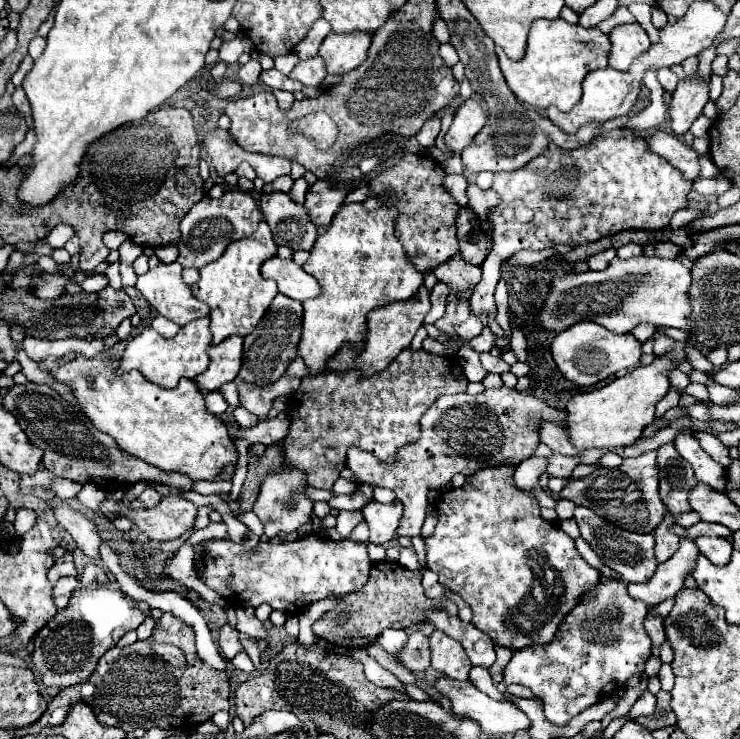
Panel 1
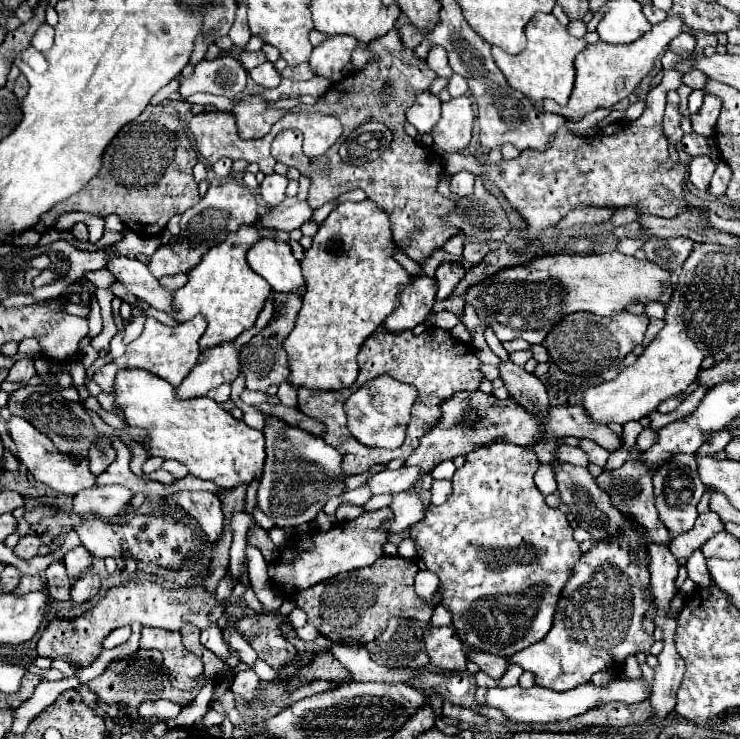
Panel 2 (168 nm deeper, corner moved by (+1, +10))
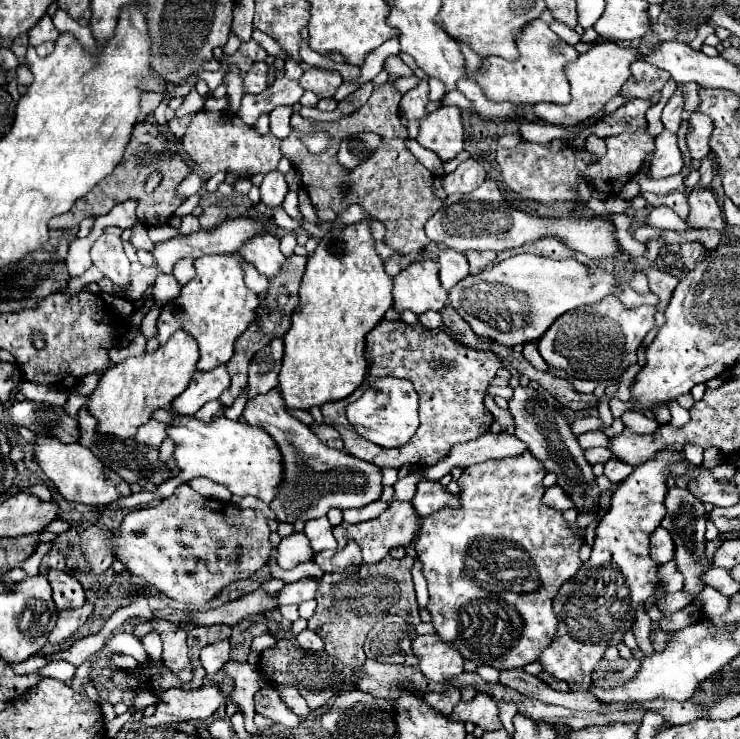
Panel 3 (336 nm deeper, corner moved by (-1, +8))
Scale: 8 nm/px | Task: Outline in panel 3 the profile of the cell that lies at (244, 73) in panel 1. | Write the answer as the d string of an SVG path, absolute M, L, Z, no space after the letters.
M250 39L250 41L246 41L246 43L242 43L242 47L240 47L240 51L246 55L246 57L250 57L252 61L264 61L266 59L266 51L254 41L254 39Z

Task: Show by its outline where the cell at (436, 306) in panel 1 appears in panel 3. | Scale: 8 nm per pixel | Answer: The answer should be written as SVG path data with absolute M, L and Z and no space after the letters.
M444 249L438 253L438 263L440 263L440 281L446 291L450 291L460 279L468 275L468 261L464 253Z

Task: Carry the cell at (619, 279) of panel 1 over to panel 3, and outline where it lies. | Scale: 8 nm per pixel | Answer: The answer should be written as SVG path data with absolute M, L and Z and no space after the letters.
M514 255L490 269L464 277L452 287L448 301L478 337L514 347L518 343L538 341L562 313L616 295L616 283L620 279L630 281L630 277L632 273L626 269L608 273L598 267L586 267L574 259L556 261L538 255Z

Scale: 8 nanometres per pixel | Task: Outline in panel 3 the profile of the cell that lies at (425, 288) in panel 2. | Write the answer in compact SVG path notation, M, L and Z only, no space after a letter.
M418 259L394 277L394 307L396 311L410 309L416 315L438 311L448 303L448 293L438 279L436 259Z

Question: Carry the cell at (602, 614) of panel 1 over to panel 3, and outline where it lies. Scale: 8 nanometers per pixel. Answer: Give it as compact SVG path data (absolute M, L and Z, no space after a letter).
M662 451L660 455L656 455L656 459L650 459L642 465L638 465L634 469L634 473L628 475L628 479L622 485L618 485L616 491L612 493L610 511L602 517L600 525L596 527L590 561L586 561L582 565L582 569L578 571L578 575L572 577L572 581L566 581L560 587L560 591L554 599L554 611L560 621L558 635L552 641L552 647L548 647L548 651L544 651L544 655L540 655L540 663L544 665L544 671L550 673L552 677L570 683L572 687L590 689L590 681L592 681L590 673L596 667L596 663L604 657L604 651L610 645L610 633L632 629L636 607L642 601L646 601L656 587L656 567L658 565L652 561L648 545L650 545L652 531L660 525L660 521L664 519L664 513L666 513L664 511L664 497L666 497L664 471L668 471L668 463L672 463L672 459L682 459L682 457L684 457L684 453Z

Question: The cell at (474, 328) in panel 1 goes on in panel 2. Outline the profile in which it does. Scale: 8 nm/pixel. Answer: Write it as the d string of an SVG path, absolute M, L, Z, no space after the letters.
M442 311L442 313L438 313L436 315L436 319L434 319L434 325L436 327L442 327L442 329L452 329L452 327L456 327L460 323L460 319L452 313L452 311Z

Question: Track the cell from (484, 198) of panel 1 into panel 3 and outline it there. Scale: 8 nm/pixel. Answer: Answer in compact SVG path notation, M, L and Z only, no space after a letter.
M468 159L468 161L462 161L456 167L456 171L442 177L442 189L446 191L446 195L470 193L480 183L484 183L484 175L486 175L484 167L476 159Z

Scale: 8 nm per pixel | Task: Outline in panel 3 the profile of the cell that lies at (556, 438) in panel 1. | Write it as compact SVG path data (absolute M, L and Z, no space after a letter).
M610 459L610 461L604 465L604 475L610 479L612 485L620 485L632 471L634 471L632 465L622 463L622 461L618 461L618 459Z

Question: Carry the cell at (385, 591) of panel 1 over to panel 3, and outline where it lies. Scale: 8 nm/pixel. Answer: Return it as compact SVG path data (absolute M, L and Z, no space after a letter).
M386 555L376 565L362 565L358 573L326 573L318 579L318 593L316 593L316 613L312 619L308 619L308 629L316 631L318 637L324 641L324 651L350 665L350 667L362 667L366 661L366 655L362 651L364 639L372 625L384 617L384 615L400 615L410 625L420 623L418 605L414 597L414 583L412 583L412 569L414 559L410 555L402 559L394 559Z

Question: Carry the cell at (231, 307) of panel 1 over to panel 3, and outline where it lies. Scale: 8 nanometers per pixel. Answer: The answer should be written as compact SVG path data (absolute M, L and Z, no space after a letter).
M204 255L196 259L196 277L188 281L176 301L162 307L158 317L158 341L164 345L170 335L178 329L190 333L198 343L200 359L196 363L198 371L212 371L214 367L228 363L234 351L234 341L248 329L256 319L256 293L252 293L244 283L242 257L234 255Z

